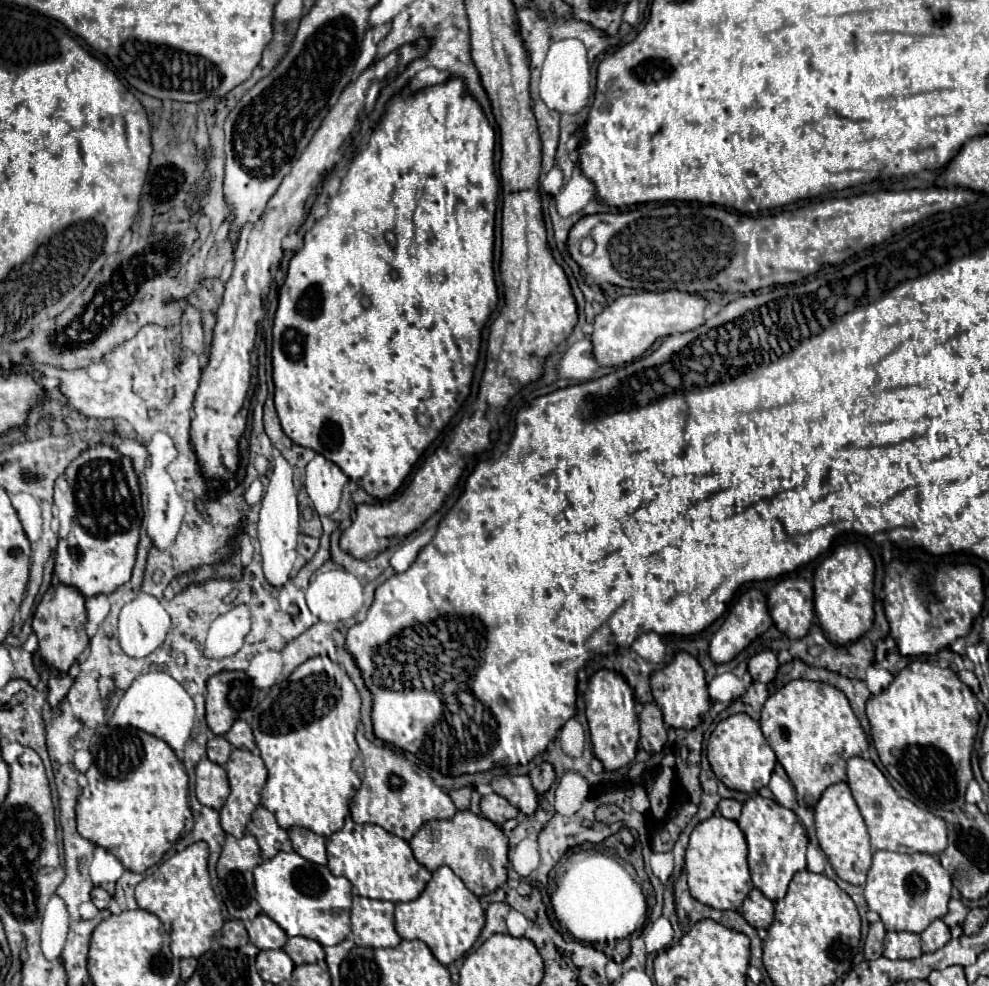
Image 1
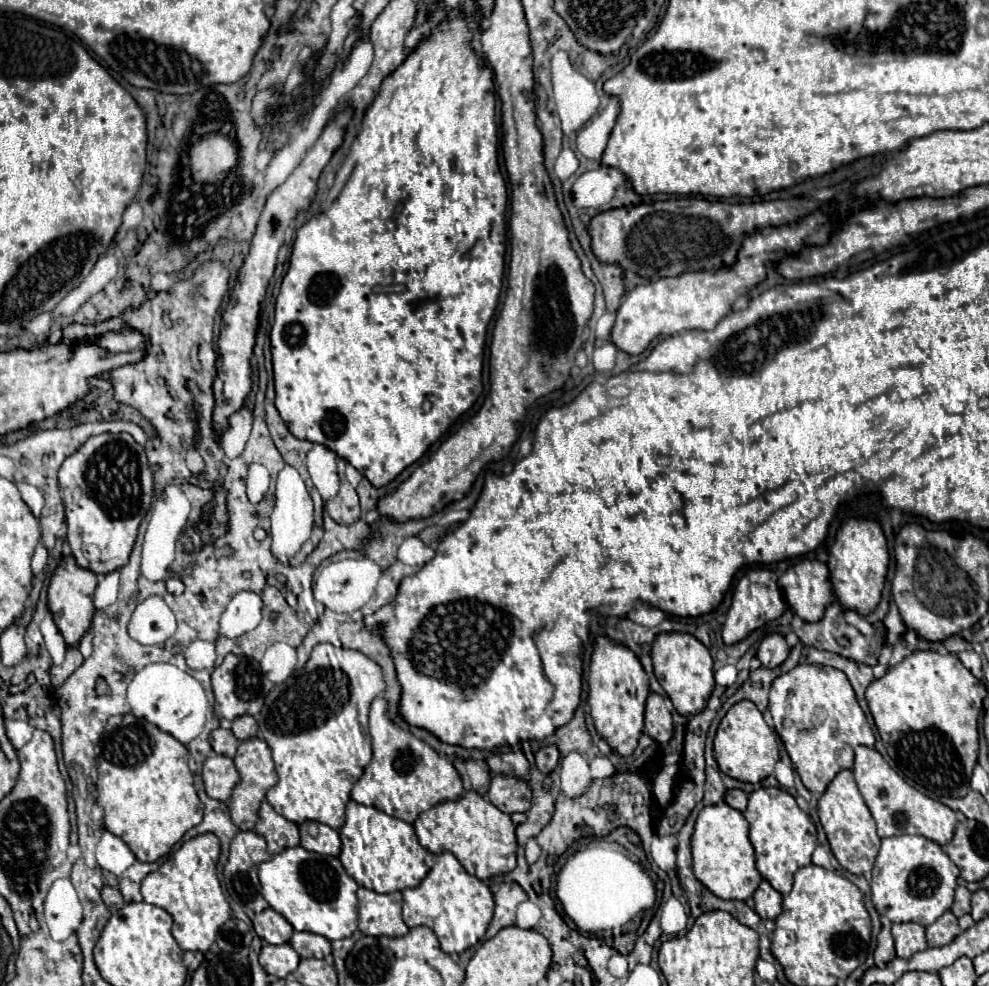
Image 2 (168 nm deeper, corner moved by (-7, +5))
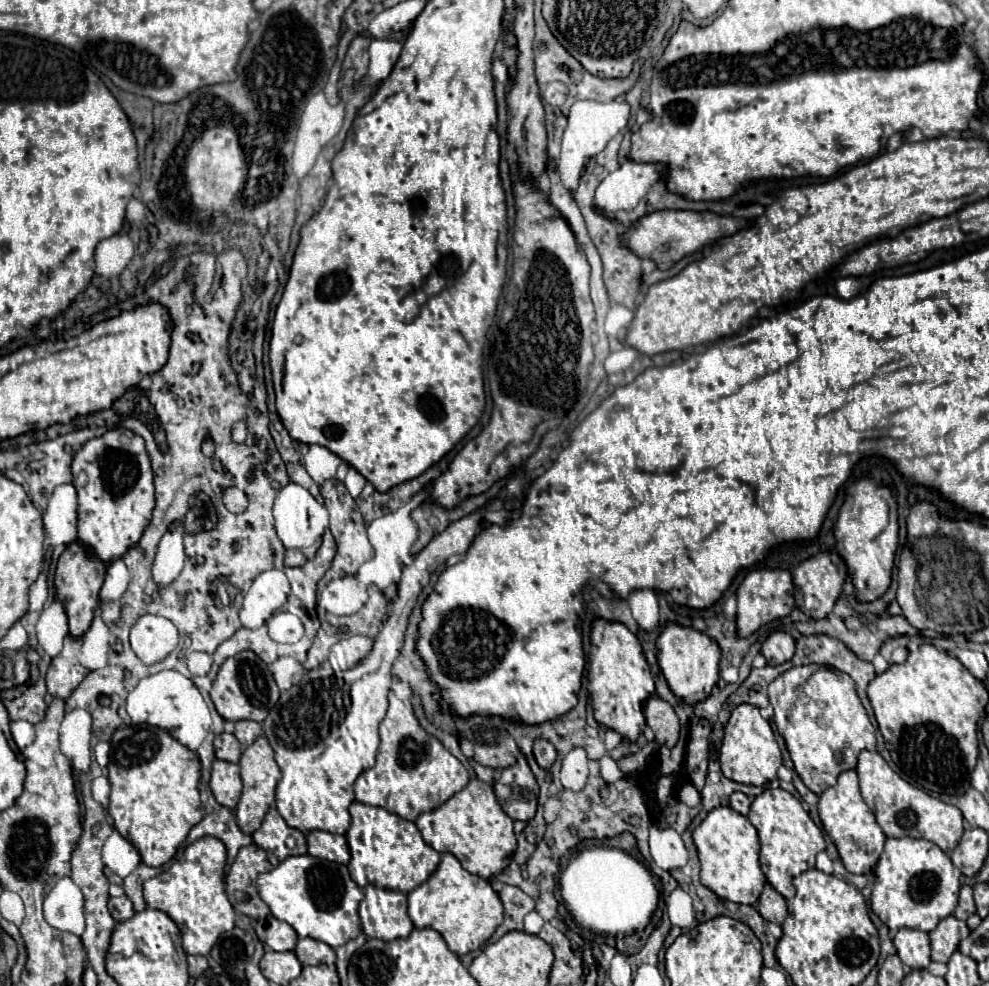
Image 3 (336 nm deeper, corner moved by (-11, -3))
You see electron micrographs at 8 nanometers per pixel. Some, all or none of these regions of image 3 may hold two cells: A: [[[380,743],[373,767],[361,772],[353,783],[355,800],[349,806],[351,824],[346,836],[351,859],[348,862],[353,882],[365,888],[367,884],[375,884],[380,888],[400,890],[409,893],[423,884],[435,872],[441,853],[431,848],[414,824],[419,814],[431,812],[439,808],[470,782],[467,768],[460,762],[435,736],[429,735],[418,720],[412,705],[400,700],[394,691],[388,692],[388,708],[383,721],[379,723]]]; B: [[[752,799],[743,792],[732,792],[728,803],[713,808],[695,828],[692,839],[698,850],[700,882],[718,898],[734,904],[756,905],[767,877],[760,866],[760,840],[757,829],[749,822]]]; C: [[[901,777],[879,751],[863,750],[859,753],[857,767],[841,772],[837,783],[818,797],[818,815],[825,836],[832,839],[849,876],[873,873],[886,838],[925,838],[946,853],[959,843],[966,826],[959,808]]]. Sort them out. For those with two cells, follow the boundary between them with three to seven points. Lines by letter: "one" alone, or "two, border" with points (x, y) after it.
A: two, border (355, 800), (384, 807), (413, 822)
B: two, border (727, 804), (737, 811), (747, 817)
C: two, border (855, 769), (854, 772), (857, 777), (861, 797), (872, 811), (876, 823), (886, 837)

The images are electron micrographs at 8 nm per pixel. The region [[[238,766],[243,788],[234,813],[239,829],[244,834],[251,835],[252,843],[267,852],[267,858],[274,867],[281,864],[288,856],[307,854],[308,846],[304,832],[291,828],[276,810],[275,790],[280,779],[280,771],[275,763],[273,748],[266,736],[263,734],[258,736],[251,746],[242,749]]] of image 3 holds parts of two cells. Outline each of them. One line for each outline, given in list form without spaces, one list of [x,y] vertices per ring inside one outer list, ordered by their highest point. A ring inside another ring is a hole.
[[[263,734],[258,736],[247,748],[242,749],[241,759],[238,762],[243,788],[239,803],[234,808],[237,825],[244,834],[253,834],[261,827],[267,811],[275,806],[275,790],[280,779],[279,766],[275,763],[273,748]]]
[[[275,806],[267,811],[261,827],[250,835],[252,843],[267,852],[267,858],[274,867],[288,856],[308,853],[304,832],[291,828]]]

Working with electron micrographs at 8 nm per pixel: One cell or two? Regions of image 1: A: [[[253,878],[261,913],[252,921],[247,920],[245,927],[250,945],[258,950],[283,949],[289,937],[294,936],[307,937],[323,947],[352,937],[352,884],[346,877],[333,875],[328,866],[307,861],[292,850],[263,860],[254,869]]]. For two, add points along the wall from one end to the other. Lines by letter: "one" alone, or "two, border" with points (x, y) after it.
A: two, border (261, 912), (267, 914), (289, 936)

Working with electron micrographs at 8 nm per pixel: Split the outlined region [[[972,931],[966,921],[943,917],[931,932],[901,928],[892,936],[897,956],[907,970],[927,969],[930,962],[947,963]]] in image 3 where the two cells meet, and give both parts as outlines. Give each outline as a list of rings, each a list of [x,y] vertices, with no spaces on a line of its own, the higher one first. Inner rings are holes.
[[[952,915],[943,917],[943,920],[936,924],[936,928],[929,932],[931,960],[947,963],[951,955],[958,951],[959,943],[971,932],[966,921],[958,920]]]
[[[901,928],[892,936],[897,956],[907,970],[927,969],[932,962],[928,932]]]

